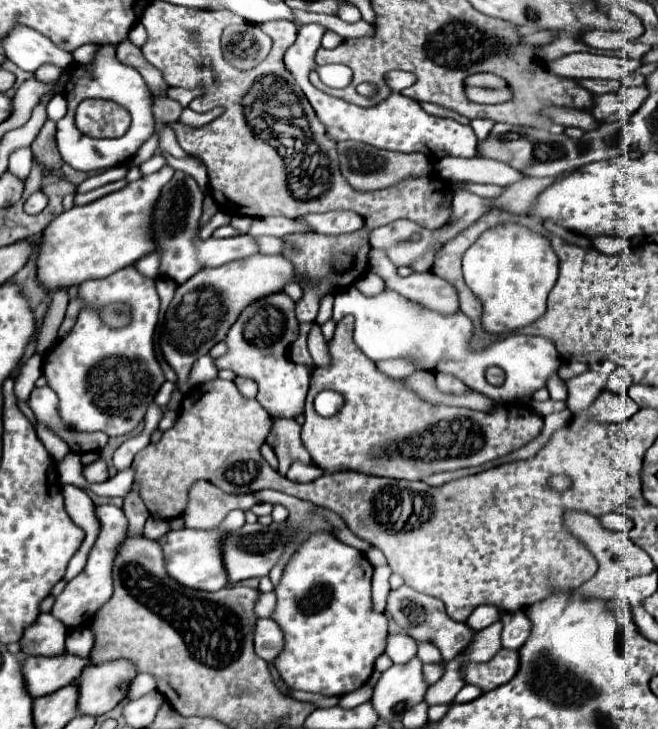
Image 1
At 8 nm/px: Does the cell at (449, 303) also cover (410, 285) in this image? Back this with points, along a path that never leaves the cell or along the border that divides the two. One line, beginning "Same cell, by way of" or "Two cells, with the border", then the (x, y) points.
Same cell, by way of (428, 294)

